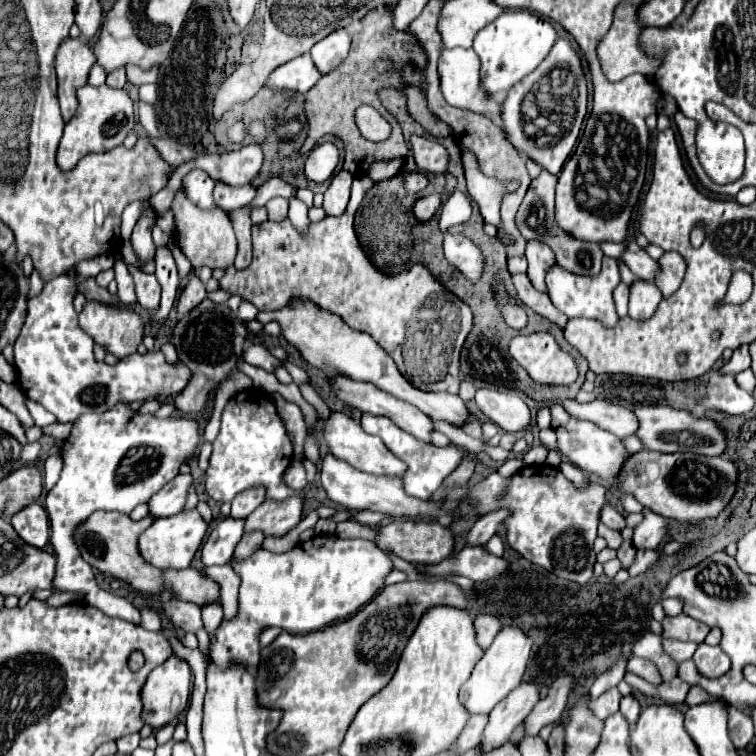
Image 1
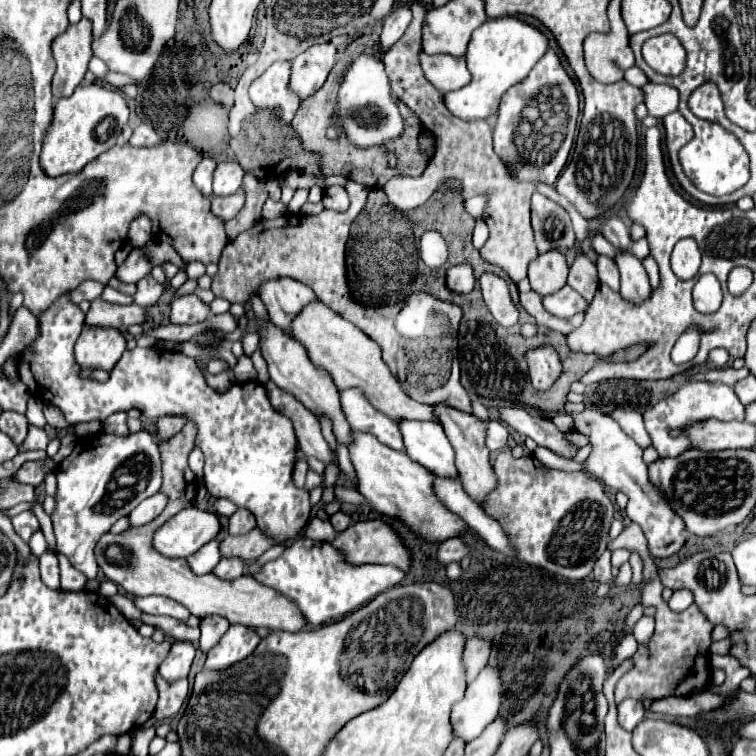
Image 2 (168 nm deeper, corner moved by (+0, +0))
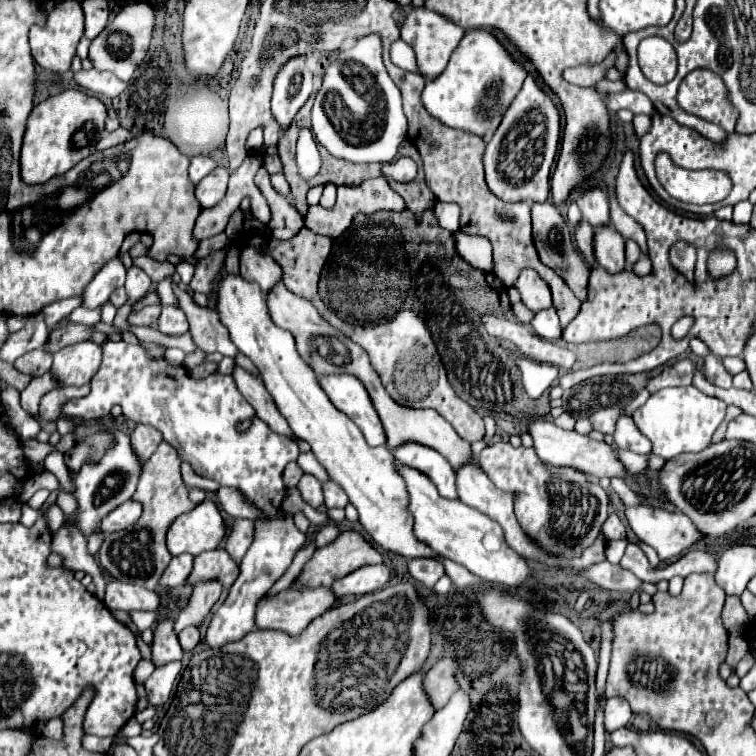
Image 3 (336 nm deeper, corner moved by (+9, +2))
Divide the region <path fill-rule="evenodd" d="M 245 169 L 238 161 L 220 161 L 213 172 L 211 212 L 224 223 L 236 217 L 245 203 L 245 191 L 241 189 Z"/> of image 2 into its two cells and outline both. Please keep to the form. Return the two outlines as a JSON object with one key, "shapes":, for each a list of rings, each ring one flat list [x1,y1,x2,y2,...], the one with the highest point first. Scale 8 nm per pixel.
{"shapes":[[[220,161,213,172,213,196,230,196,241,189,245,169,238,161]],[[239,189,230,196,211,196,211,212,224,223,236,217,245,203,245,191]]]}

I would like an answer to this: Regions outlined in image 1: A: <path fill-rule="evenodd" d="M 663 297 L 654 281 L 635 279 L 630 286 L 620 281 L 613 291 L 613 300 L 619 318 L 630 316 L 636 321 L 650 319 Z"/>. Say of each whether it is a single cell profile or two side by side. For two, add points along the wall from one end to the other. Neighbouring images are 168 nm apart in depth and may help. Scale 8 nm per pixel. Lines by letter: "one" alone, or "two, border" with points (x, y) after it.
A: two, border (629, 286), (628, 300), (628, 314)

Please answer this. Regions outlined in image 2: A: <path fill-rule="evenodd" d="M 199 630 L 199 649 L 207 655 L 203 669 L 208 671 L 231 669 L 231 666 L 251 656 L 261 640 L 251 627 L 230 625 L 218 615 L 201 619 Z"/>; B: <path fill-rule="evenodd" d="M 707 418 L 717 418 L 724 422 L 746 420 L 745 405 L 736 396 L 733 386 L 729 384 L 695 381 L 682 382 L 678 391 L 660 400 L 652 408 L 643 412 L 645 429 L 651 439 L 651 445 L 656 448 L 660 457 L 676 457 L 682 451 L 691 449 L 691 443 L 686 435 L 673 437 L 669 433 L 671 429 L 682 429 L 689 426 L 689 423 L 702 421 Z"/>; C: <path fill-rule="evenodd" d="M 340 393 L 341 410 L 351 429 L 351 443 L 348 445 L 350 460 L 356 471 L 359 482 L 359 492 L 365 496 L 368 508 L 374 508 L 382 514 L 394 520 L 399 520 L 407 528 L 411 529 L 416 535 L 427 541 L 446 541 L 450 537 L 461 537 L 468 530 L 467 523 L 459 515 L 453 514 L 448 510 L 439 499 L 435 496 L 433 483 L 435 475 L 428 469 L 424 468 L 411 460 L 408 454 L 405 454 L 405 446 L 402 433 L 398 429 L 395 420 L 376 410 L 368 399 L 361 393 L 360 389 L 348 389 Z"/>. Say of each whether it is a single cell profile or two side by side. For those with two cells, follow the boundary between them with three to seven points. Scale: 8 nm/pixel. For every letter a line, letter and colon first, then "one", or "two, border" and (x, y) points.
A: two, border (231, 625), (219, 640), (207, 655)
B: one
C: two, border (351, 431), (357, 430), (371, 433), (380, 442), (389, 447), (404, 451)

